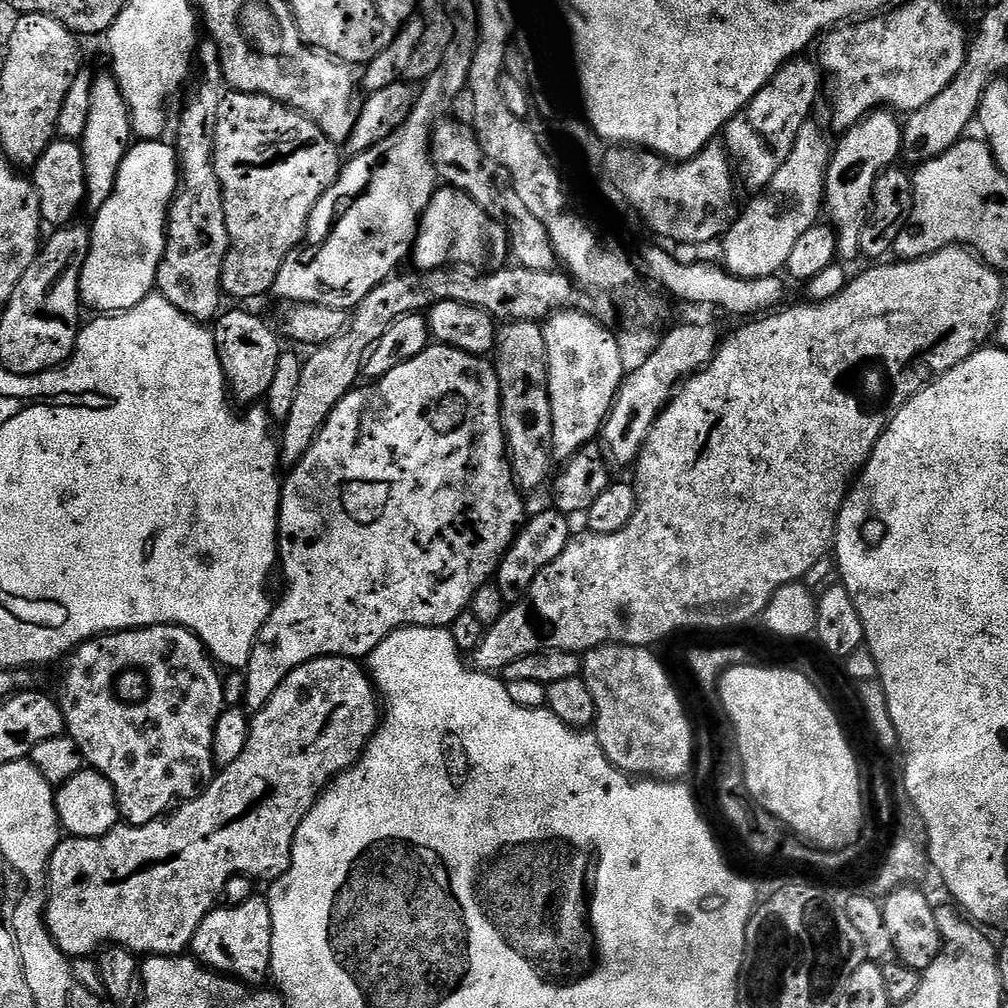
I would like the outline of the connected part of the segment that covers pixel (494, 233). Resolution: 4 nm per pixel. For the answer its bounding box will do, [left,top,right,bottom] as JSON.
[410,186,510,270]

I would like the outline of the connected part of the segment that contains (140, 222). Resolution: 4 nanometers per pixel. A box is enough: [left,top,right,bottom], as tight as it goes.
[78,139,178,314]

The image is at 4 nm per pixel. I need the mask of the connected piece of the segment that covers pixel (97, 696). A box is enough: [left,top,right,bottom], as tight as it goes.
[54,624,216,825]

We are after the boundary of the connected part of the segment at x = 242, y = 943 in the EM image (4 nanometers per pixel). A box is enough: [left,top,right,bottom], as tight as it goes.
[191,894,270,982]

